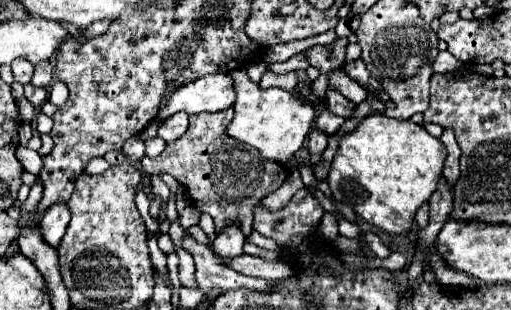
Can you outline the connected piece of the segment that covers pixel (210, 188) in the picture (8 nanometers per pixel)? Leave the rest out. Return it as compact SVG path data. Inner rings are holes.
M233 108L189 116L189 130L179 140L169 142L155 160L149 156L141 158L141 172L149 176L163 172L171 174L185 186L195 208L213 218L217 232L235 220L241 224L245 236L249 236L255 202L259 202L269 192L275 192L287 180L289 170L285 170L285 166L279 162L263 158L259 150L227 136L225 130L231 118Z

